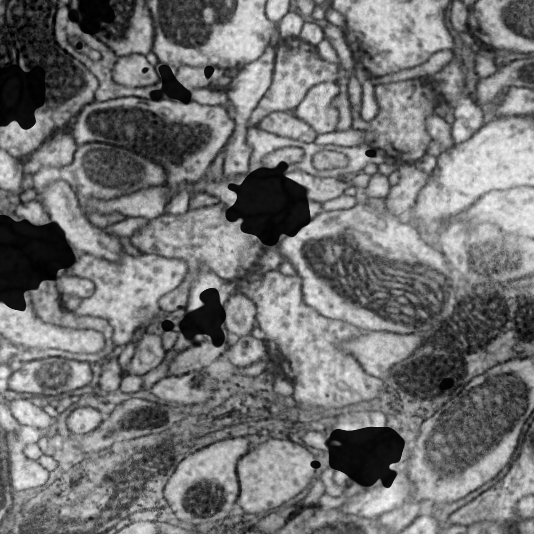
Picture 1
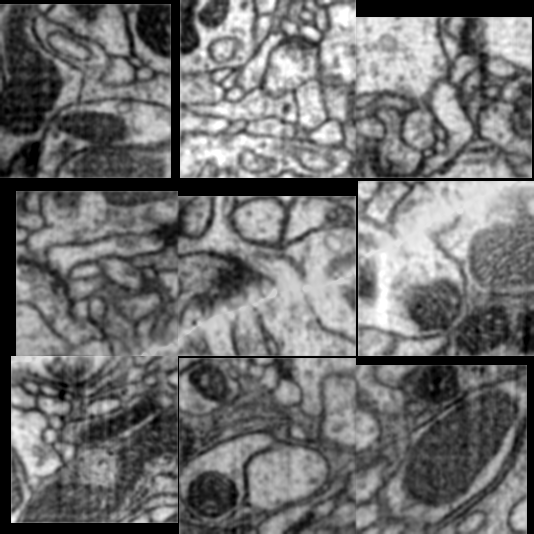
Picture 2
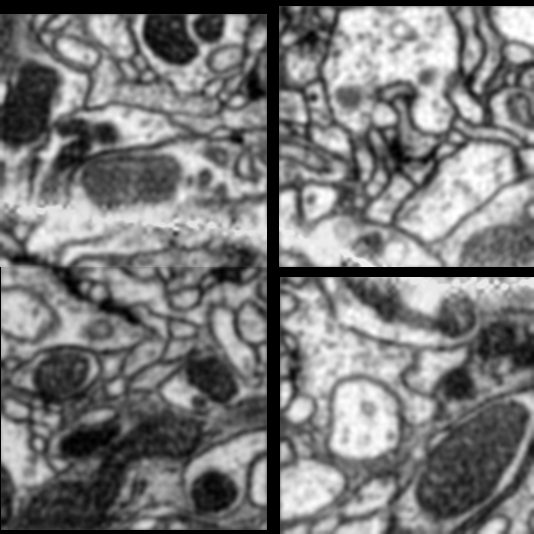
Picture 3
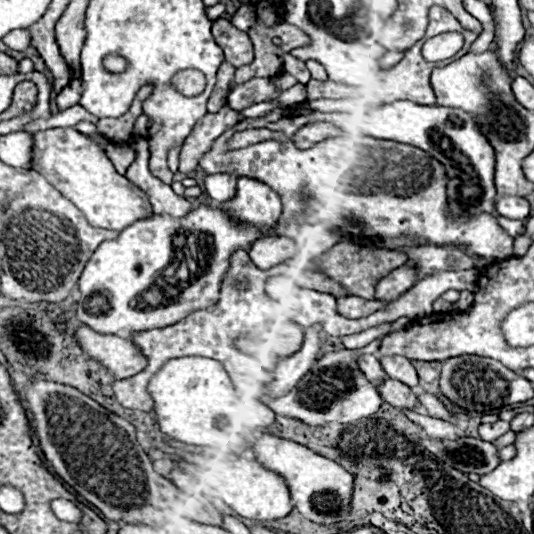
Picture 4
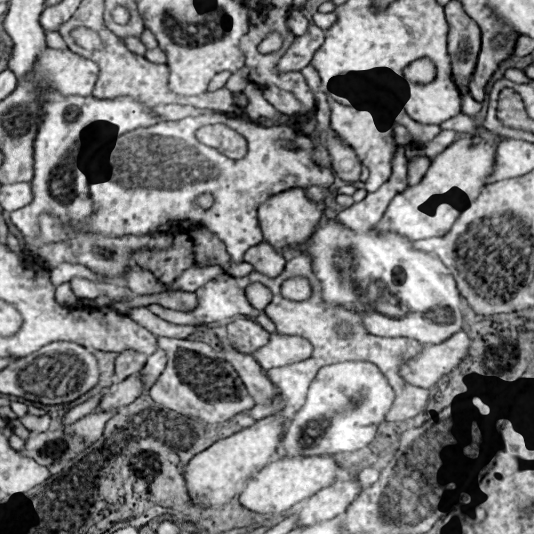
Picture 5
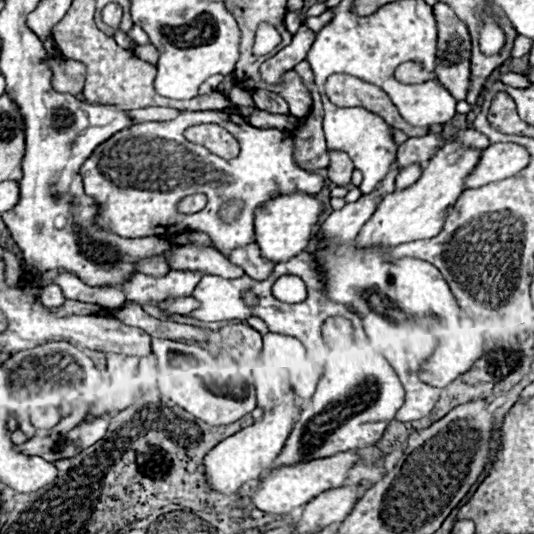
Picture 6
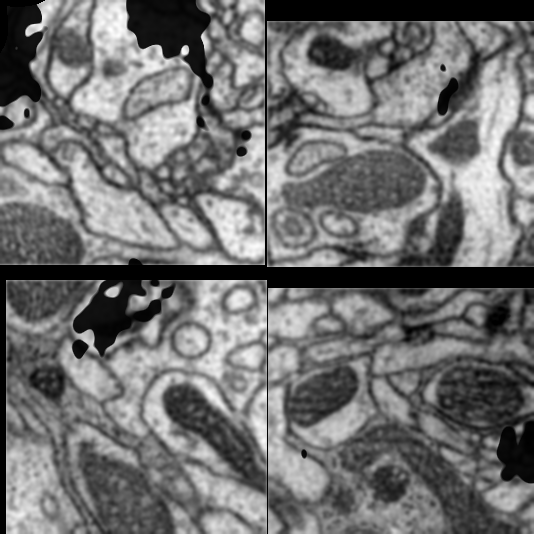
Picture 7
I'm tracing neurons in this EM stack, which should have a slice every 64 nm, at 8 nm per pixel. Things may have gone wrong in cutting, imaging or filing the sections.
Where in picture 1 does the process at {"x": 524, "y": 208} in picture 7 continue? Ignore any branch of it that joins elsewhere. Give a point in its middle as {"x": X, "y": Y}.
{"x": 33, "y": 212}

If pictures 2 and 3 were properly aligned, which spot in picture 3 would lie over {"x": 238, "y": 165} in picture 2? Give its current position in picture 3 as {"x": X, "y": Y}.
{"x": 234, "y": 175}

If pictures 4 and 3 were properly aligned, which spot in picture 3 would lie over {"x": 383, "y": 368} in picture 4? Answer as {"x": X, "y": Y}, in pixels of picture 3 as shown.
{"x": 157, "y": 357}

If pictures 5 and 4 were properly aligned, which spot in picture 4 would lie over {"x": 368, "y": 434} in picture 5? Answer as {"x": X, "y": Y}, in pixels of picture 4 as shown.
{"x": 168, "y": 426}

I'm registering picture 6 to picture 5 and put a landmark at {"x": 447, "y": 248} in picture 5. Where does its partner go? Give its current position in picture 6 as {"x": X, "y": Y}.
{"x": 439, "y": 250}

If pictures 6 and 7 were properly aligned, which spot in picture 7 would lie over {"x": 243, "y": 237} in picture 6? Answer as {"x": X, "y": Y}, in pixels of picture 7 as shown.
{"x": 282, "y": 255}

